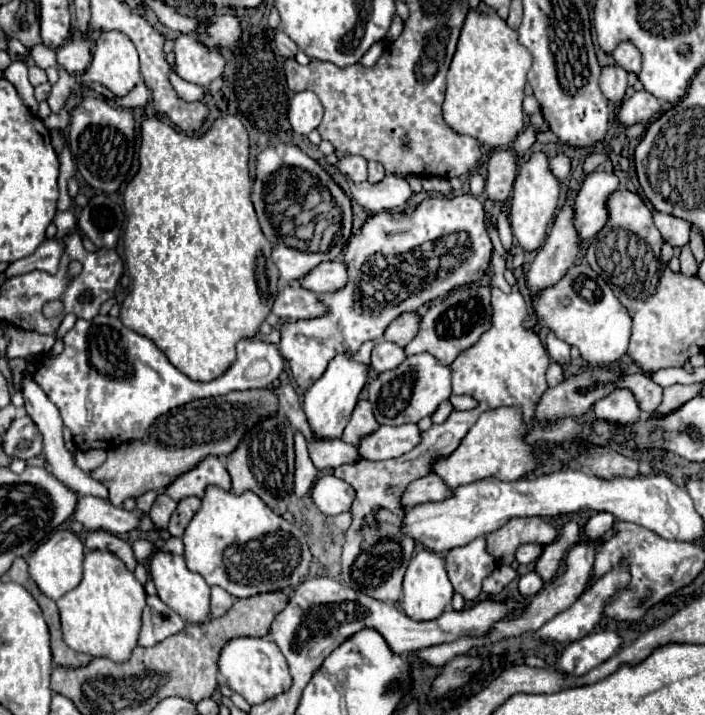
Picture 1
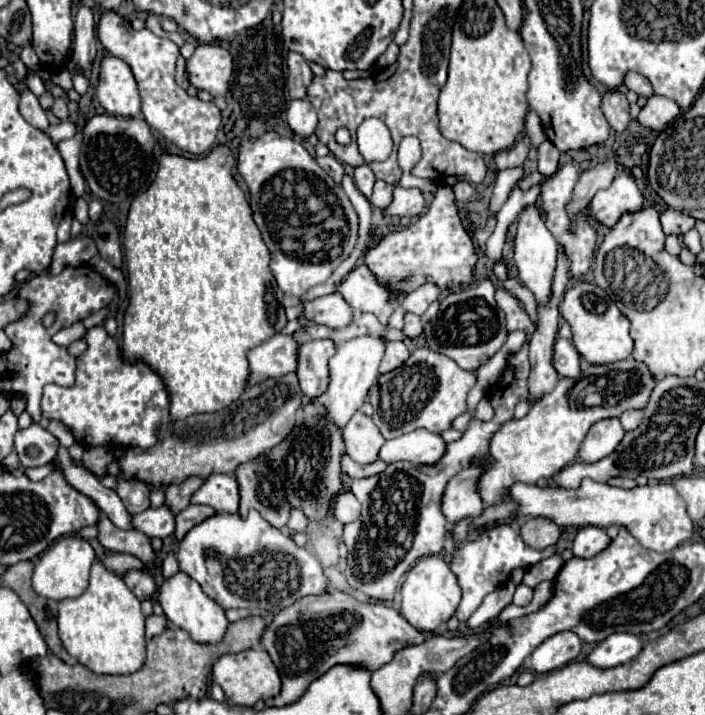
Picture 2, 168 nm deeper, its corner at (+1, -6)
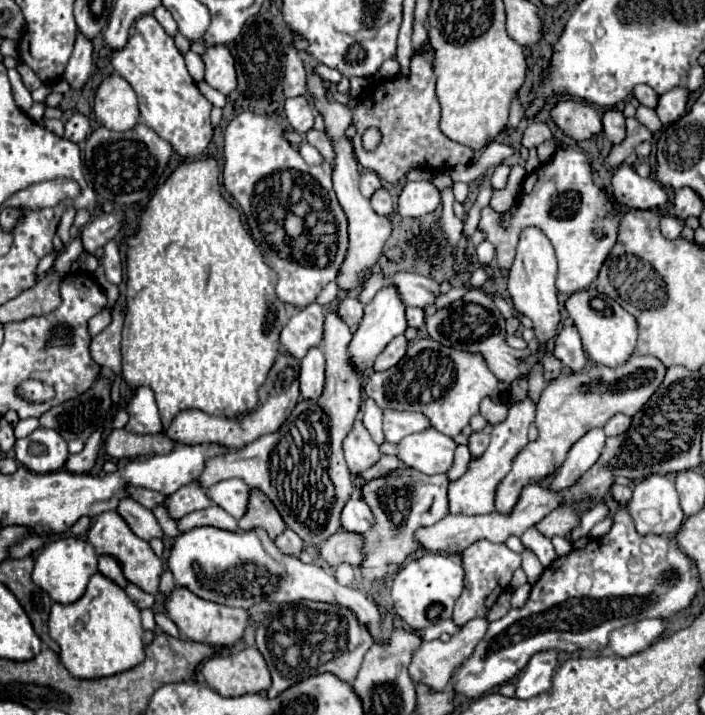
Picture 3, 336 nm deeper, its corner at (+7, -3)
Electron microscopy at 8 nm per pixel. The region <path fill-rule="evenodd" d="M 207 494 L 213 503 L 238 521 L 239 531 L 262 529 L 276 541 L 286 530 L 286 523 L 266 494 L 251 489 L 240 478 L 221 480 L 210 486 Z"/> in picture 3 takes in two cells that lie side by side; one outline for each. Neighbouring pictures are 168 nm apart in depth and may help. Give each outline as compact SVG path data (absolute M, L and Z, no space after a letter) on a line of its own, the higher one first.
M240 478L221 480L207 489L213 503L231 514L236 521L246 514L251 488Z
M255 489L250 491L248 510L238 524L239 531L265 530L272 541L276 541L276 538L286 530L286 523L280 517L274 504L266 497L266 494Z

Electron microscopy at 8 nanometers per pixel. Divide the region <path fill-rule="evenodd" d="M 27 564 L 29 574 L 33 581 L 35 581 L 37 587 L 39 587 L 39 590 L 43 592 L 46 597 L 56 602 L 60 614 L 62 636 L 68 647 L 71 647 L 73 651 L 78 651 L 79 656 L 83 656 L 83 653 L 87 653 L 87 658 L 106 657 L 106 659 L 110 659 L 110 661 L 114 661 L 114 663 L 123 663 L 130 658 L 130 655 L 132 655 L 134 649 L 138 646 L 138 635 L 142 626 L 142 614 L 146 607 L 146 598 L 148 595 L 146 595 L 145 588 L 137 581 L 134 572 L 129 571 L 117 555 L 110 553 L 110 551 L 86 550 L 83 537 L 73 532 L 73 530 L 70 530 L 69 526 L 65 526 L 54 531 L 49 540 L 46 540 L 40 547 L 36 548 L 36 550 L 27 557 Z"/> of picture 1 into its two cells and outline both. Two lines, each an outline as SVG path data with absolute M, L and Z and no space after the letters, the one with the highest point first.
M69 526L60 527L52 533L49 540L27 557L29 574L39 590L57 602L57 599L81 583L85 551L86 546L81 535L70 530Z
M110 551L84 552L81 583L57 599L62 636L65 644L79 656L106 657L114 663L123 663L138 646L142 614L146 607L145 588L137 581L117 555Z

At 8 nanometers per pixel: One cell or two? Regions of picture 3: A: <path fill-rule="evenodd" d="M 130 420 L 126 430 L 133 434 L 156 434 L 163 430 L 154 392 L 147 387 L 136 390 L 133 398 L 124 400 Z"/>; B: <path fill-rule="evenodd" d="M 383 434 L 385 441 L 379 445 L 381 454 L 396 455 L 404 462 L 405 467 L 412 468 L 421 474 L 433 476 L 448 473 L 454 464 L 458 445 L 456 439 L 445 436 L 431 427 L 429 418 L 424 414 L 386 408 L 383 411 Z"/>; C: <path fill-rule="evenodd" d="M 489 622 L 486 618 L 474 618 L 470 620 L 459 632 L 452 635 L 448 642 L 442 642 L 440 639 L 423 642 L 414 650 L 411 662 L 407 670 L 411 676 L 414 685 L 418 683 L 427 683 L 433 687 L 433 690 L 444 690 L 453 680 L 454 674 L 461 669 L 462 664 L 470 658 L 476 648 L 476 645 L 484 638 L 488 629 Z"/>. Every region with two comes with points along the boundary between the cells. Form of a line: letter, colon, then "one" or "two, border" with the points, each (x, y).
A: one
B: two, border (430, 428), (409, 434), (397, 444), (385, 441)
C: one

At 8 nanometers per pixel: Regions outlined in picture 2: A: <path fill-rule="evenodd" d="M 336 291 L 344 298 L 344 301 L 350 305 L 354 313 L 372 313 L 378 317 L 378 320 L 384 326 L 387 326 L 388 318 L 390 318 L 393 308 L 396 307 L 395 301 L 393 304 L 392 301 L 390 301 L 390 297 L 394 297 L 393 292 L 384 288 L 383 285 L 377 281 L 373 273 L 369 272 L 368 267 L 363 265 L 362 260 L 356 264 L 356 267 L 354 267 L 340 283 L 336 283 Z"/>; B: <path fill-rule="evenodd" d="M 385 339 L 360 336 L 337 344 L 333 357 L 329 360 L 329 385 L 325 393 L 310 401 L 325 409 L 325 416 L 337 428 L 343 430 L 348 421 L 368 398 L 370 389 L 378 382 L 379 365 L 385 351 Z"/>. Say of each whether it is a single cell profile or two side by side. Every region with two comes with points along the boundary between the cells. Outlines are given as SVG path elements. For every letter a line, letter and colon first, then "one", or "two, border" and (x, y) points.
A: one
B: one

